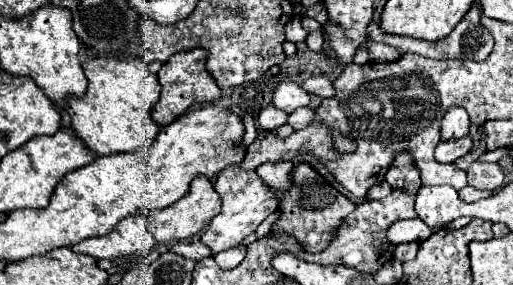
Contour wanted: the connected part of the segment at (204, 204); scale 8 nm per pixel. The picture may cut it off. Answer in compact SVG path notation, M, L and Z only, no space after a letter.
M196 176L196 180L192 182L192 188L190 188L188 196L184 196L184 200L178 200L176 204L172 204L168 208L146 214L146 228L154 234L154 238L158 242L184 240L184 238L198 234L218 212L220 212L220 196L214 192L212 180L208 176Z

